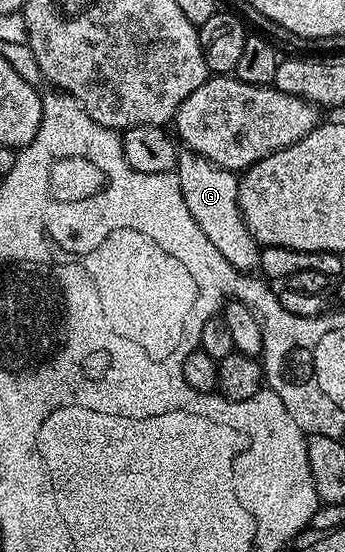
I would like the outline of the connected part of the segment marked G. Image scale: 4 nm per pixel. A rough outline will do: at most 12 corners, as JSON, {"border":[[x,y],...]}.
{"border":[[188,149],[175,173],[195,225],[237,271],[261,247],[241,216],[238,176]]}

